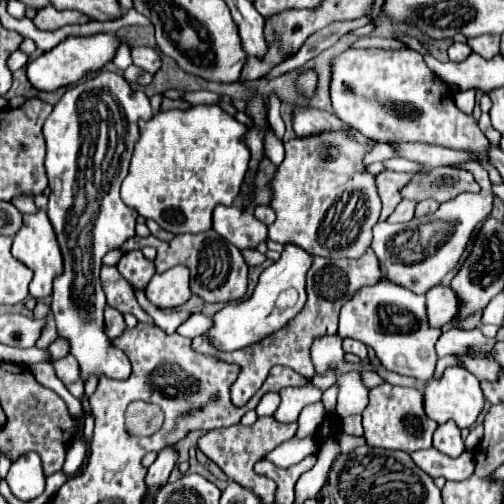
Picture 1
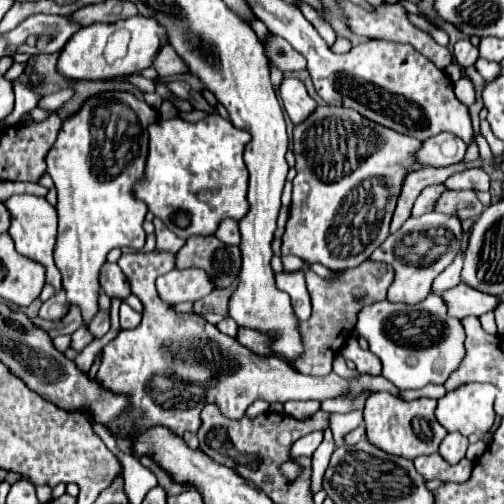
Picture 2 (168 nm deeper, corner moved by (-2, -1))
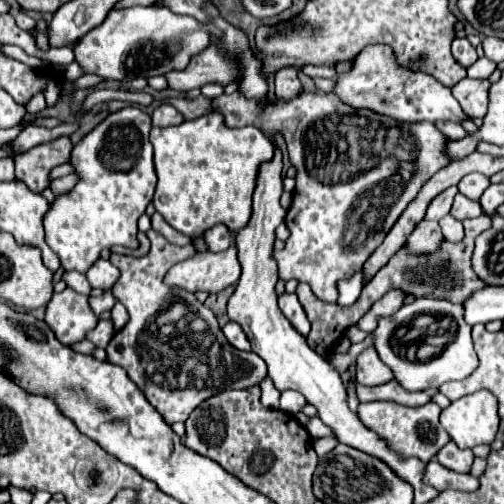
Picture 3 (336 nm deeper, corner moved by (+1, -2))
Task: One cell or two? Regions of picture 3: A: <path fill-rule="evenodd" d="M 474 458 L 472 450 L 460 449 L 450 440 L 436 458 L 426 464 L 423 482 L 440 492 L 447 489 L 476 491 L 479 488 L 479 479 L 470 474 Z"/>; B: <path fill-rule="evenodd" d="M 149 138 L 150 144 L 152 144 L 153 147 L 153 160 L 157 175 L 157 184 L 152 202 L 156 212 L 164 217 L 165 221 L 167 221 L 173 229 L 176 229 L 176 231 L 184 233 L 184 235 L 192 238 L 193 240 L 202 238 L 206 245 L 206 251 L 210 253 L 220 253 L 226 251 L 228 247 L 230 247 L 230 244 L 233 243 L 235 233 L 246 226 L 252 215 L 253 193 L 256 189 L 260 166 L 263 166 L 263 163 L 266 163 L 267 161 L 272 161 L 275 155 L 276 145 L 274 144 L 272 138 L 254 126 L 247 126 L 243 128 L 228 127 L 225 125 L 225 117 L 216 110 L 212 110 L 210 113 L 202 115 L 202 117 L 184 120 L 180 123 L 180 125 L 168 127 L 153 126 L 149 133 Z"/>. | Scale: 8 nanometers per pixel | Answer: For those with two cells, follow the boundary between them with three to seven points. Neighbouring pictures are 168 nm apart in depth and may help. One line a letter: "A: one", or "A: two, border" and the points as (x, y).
A: two, border (435, 460), (452, 470), (469, 474)
B: two, border (233, 235), (222, 223), (219, 223), (208, 228), (201, 237)

